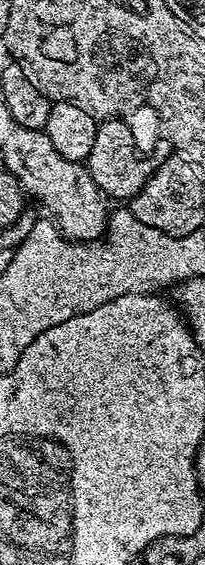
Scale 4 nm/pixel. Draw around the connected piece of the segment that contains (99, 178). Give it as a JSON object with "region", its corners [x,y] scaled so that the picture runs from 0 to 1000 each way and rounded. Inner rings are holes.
{"region":[[[585,207],[502,212],[473,223],[459,257],[439,262],[439,278],[420,283],[439,313],[459,313],[478,335],[546,356],[639,356],[712,327],[712,320],[732,320],[751,304],[849,271],[815,244],[780,242],[741,274],[683,274],[663,262],[663,239],[605,216]]]}

